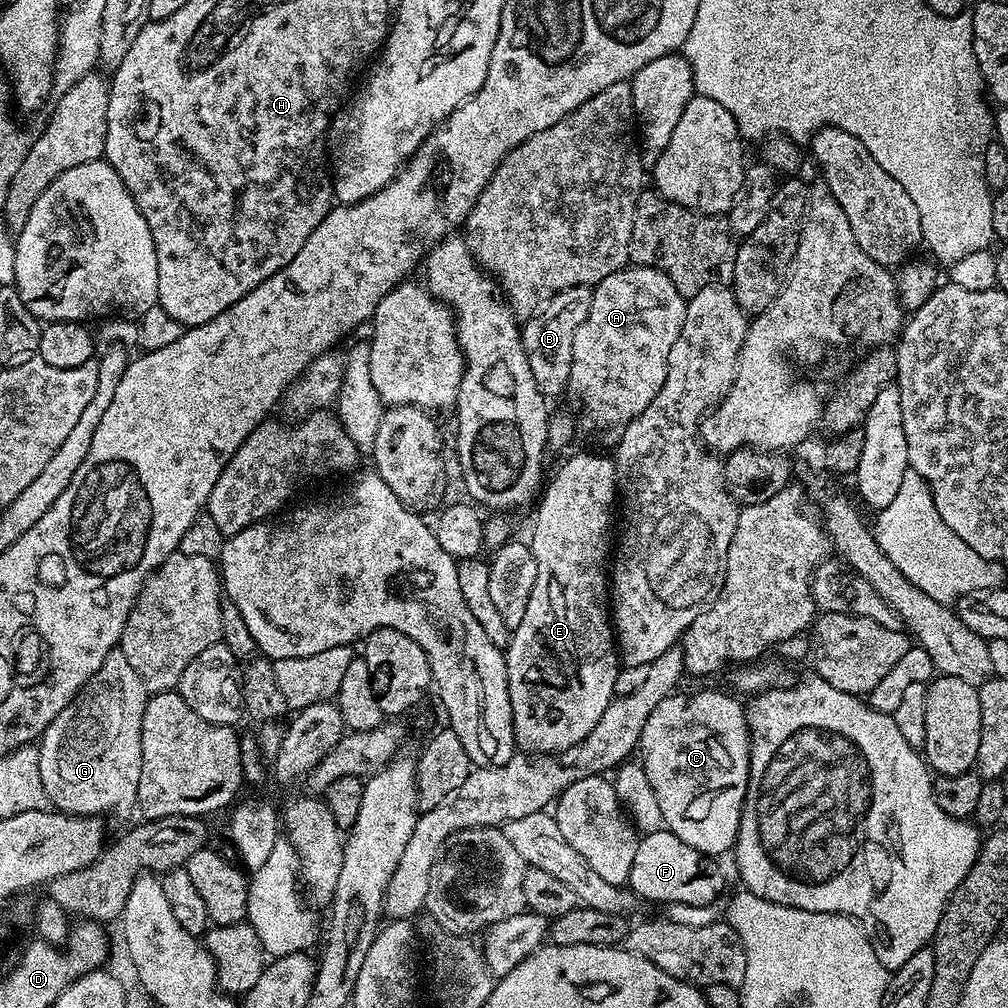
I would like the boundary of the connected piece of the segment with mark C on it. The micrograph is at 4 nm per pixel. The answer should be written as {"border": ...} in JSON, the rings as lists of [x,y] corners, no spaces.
{"border":[[[712,688],[696,692],[693,696],[680,695],[662,698],[662,702],[654,706],[642,730],[638,756],[646,770],[646,778],[650,778],[650,787],[658,798],[664,828],[678,834],[686,846],[694,846],[694,850],[703,856],[720,858],[723,852],[731,853],[736,847],[736,835],[748,789],[752,749],[752,743],[748,740],[748,714],[745,705],[735,700],[735,695],[727,696]]]}

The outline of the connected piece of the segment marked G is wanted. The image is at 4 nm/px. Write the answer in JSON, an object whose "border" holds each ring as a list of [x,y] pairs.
{"border":[[[114,650],[98,666],[98,670],[71,700],[46,726],[38,741],[42,786],[53,809],[69,816],[99,817],[100,812],[128,812],[136,808],[138,778],[142,778],[142,714],[146,714],[149,690],[134,674],[134,666],[126,662],[126,654]]]}

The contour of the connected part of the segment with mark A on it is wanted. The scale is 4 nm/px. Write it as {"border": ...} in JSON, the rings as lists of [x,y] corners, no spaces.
{"border":[[[625,266],[602,278],[602,282],[592,288],[590,314],[586,314],[586,322],[578,326],[578,334],[574,334],[574,354],[567,386],[573,398],[580,400],[578,432],[592,443],[589,445],[611,449],[620,441],[630,422],[654,402],[654,394],[658,394],[662,382],[666,382],[670,346],[674,346],[678,334],[682,334],[687,309],[686,297],[657,268]]]}

